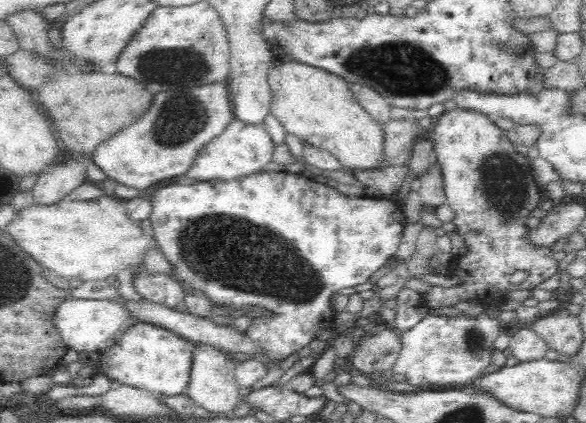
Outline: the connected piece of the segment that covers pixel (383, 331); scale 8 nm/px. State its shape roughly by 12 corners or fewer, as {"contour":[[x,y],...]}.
{"contour":[[383,325],[358,341],[348,363],[365,376],[395,365],[401,345]]}

